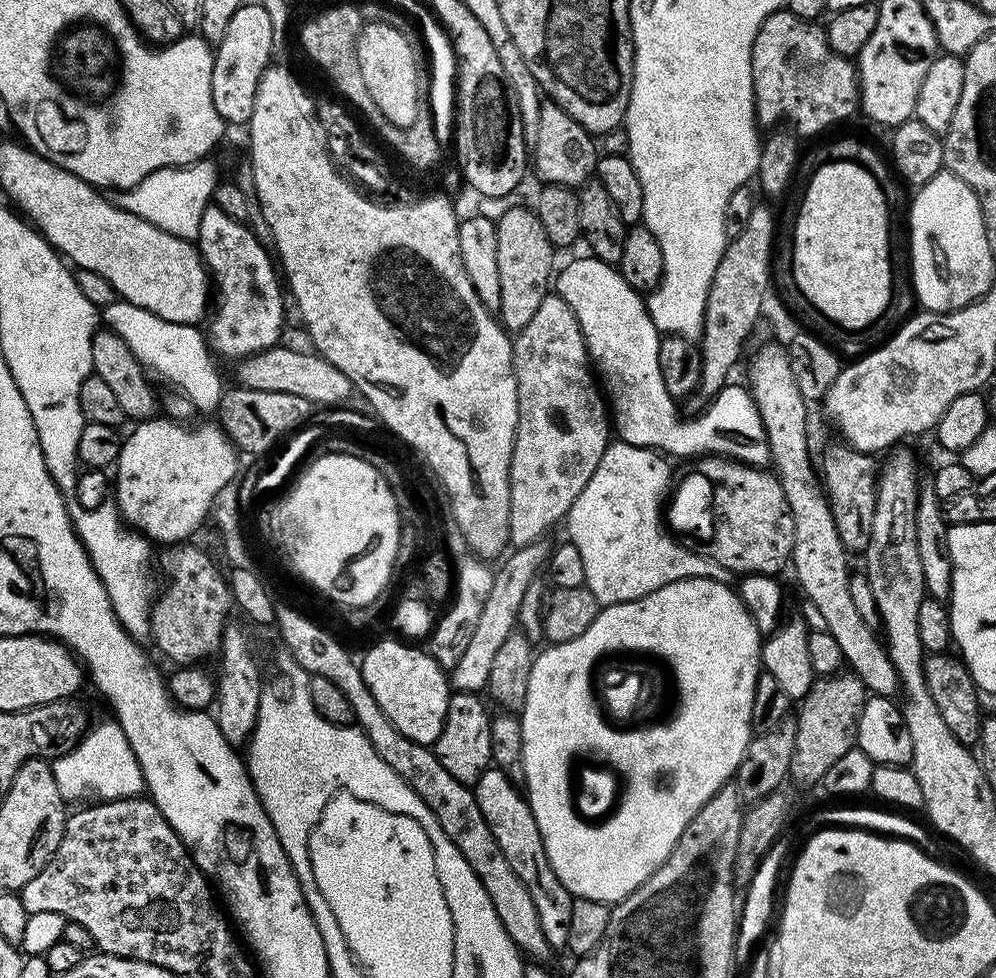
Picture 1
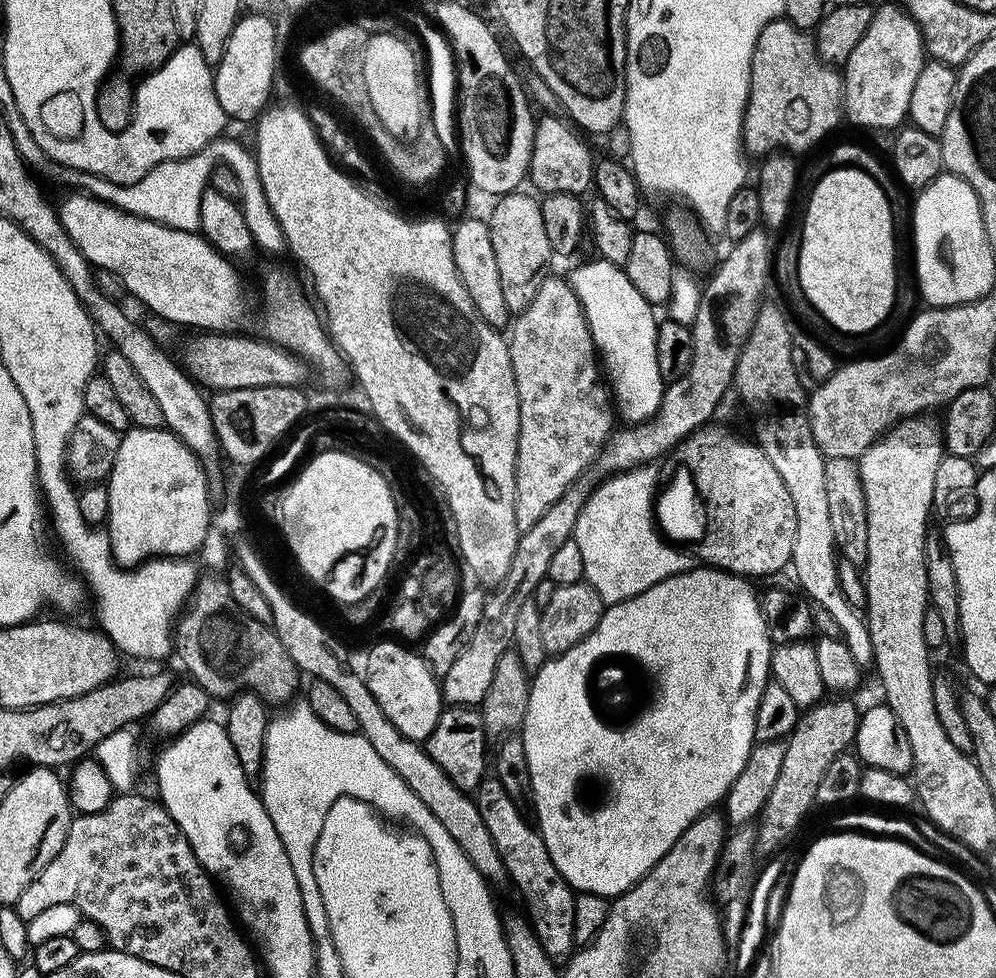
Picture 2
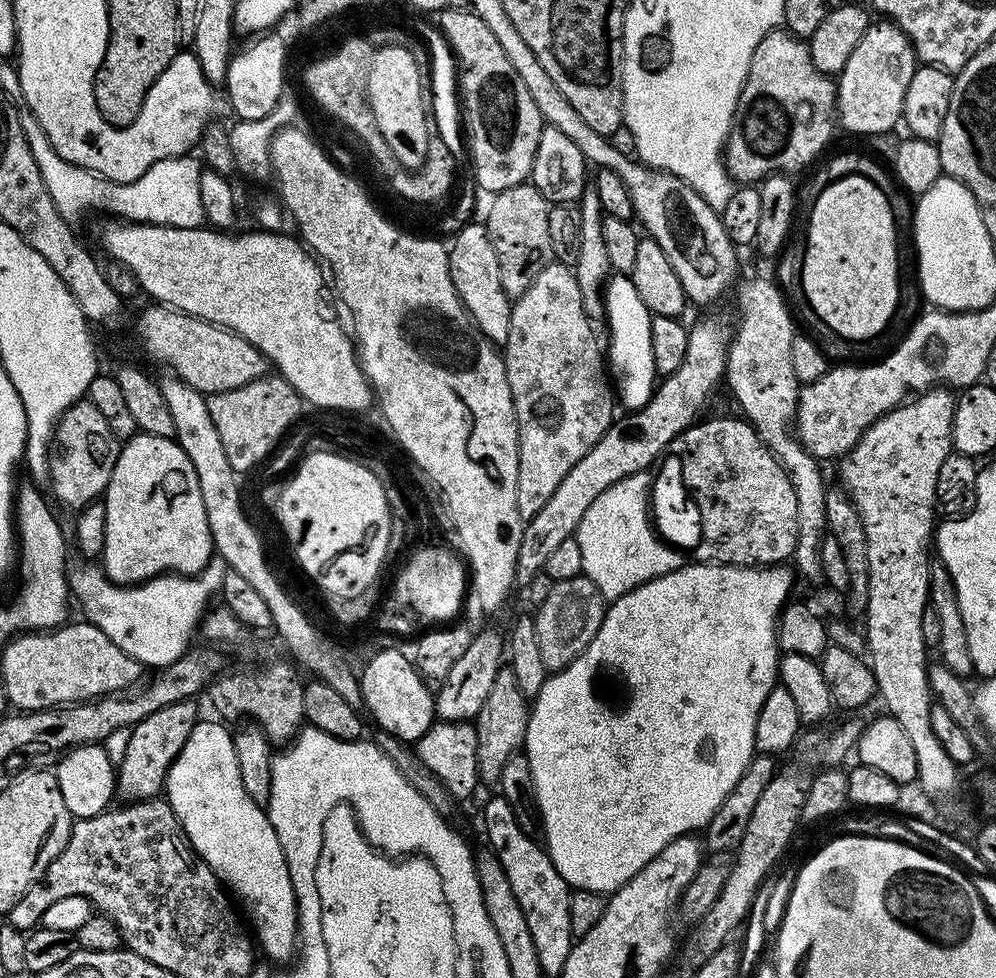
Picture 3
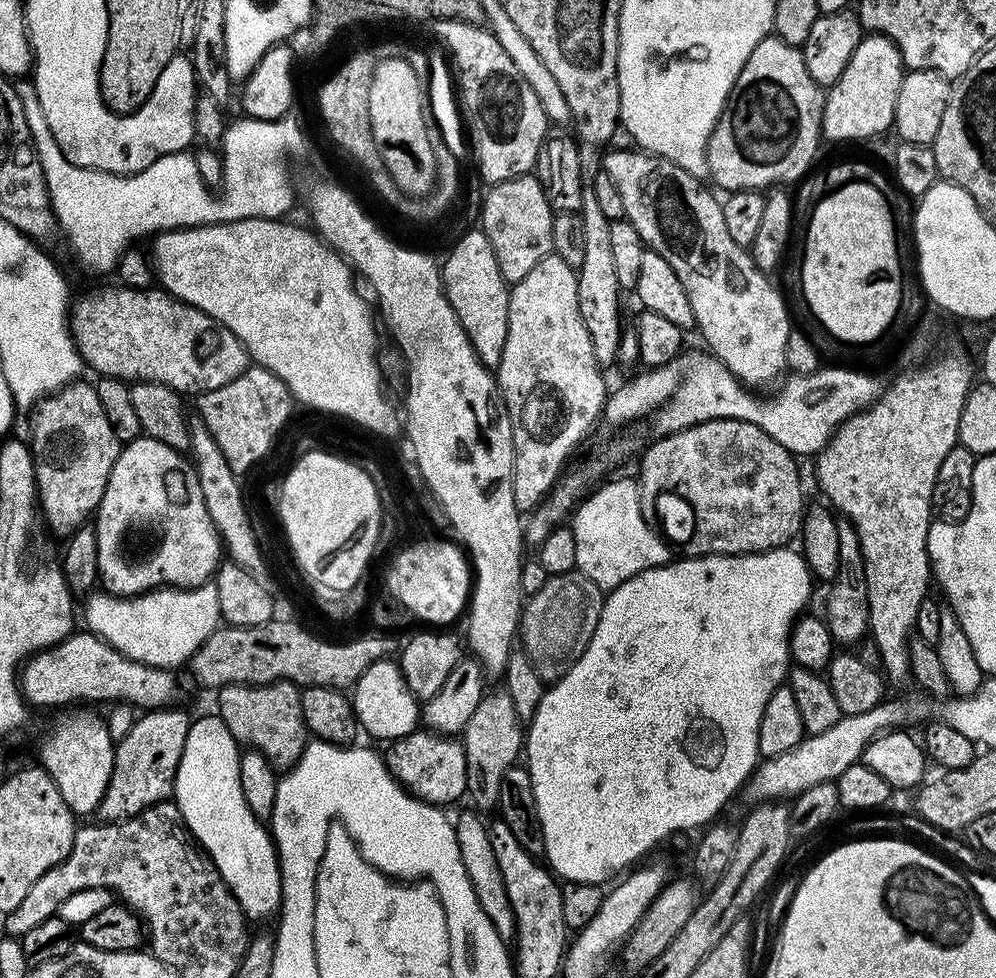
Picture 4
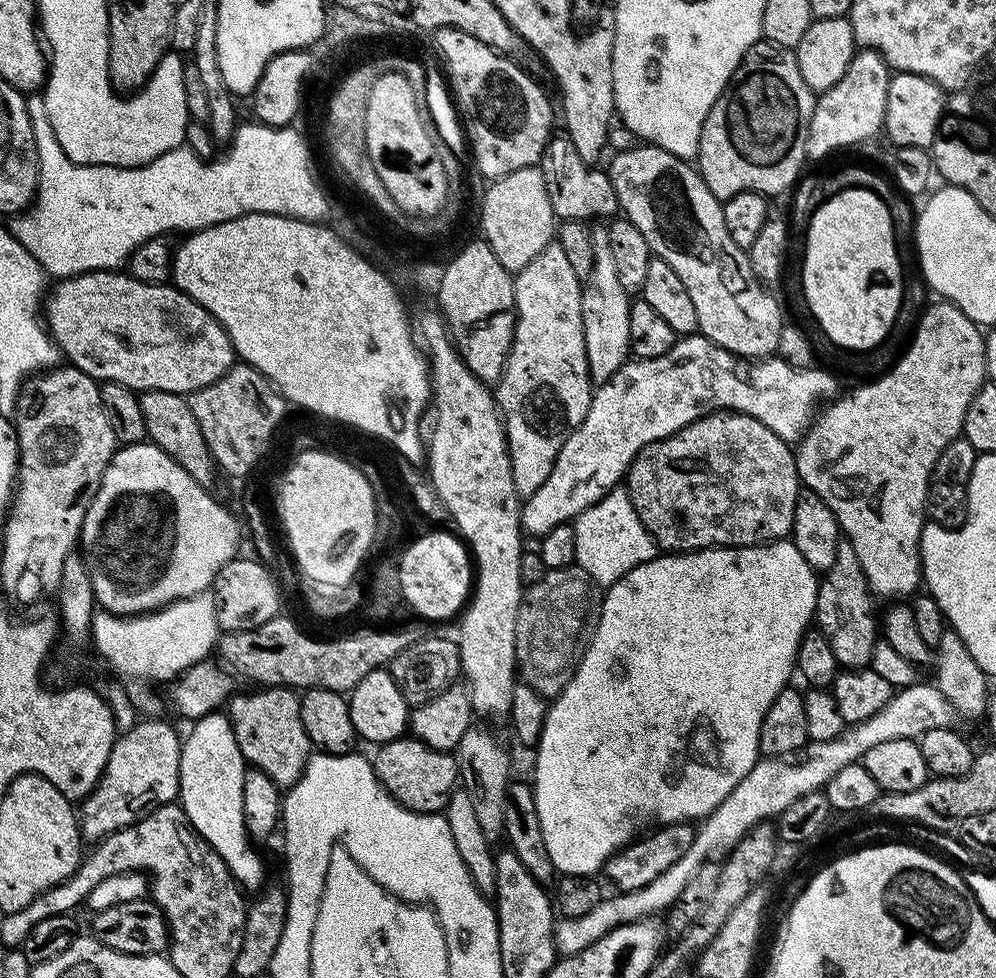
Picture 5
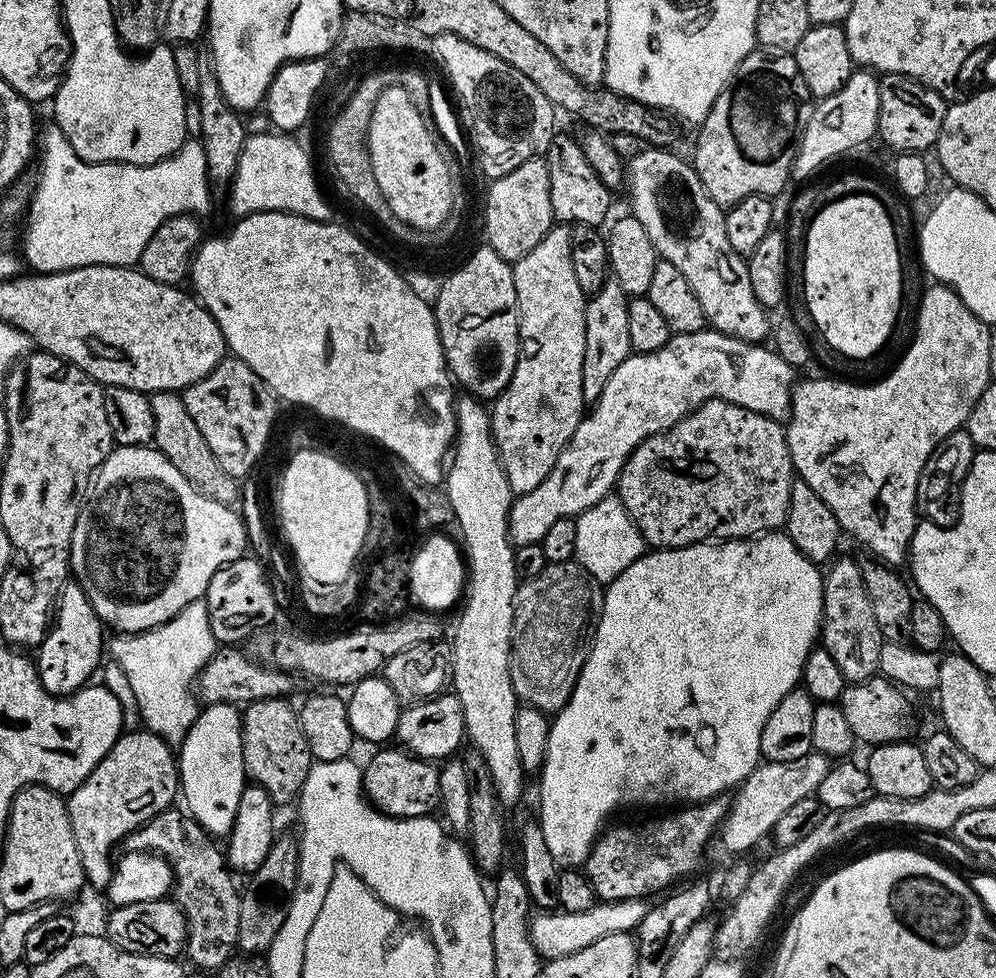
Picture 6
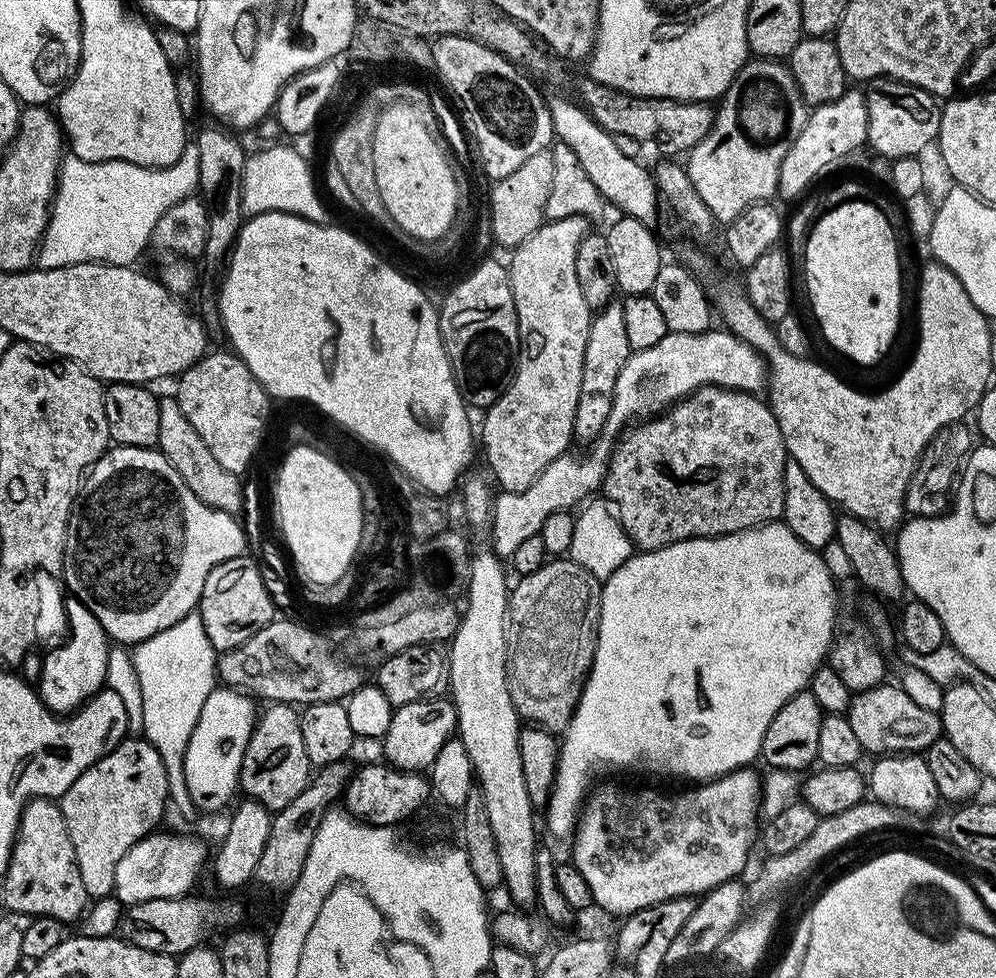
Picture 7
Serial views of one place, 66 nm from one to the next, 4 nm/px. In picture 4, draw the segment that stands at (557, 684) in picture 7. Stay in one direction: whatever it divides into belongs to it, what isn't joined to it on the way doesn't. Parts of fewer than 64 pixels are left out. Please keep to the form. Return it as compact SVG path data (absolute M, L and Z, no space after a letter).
M579 570L549 576L542 590L527 597L520 613L518 640L524 643L522 651L530 658L534 670L538 670L538 678L546 682L561 680L570 666L582 658L590 638L594 638L594 630L598 630L604 598L601 588Z

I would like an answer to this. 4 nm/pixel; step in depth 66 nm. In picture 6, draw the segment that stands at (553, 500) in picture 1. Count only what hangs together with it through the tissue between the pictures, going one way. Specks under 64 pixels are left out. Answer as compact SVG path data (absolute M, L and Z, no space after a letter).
M553 226L534 246L530 254L512 264L516 308L520 311L520 353L514 378L502 395L497 396L490 408L492 437L500 455L506 478L516 496L530 494L550 474L558 454L570 442L576 427L586 415L582 398L582 358L586 350L586 297L574 279L574 265L570 262L572 228Z

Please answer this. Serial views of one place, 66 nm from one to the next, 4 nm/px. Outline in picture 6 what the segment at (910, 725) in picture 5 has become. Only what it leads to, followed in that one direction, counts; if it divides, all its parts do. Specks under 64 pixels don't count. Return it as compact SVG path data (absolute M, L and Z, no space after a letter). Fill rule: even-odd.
M811 751L794 762L761 762L743 784L735 789L731 797L727 817L718 829L718 839L714 848L728 856L748 852L760 839L772 831L774 822L790 806L795 806L801 798L813 795L818 790L822 778L826 778L830 767L829 757ZM647 899L606 900L596 903L590 910L582 910L582 914L563 910L540 910L531 917L528 929L538 954L545 961L566 958L566 954L574 954L590 946L590 942L598 942L598 938L606 938L606 934L635 933L642 918L646 918L649 907Z

